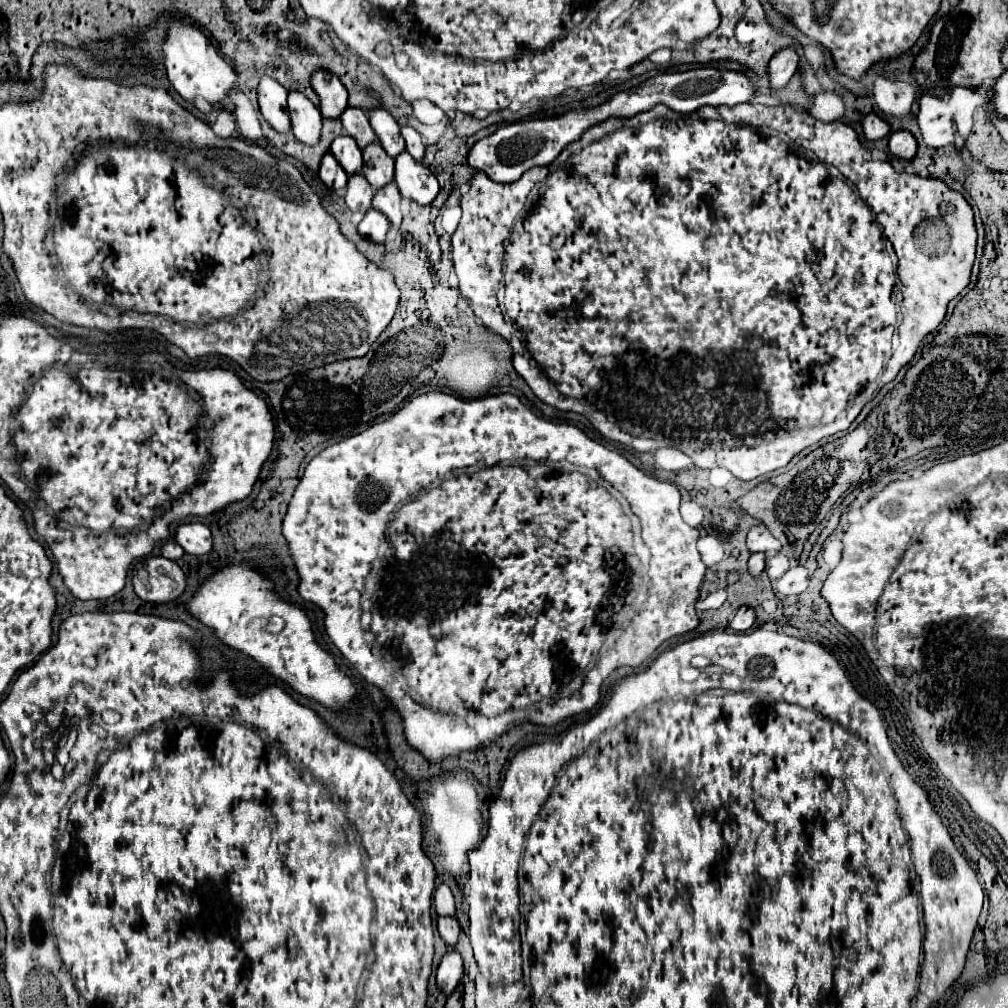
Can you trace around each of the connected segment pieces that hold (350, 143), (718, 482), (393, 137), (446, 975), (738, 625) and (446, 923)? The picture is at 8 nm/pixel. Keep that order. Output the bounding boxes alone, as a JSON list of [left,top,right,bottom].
[[331,136,363,176],[707,466,735,488],[369,110,405,158],[437,950,465,996],[731,606,755,632],[437,916,459,946]]

